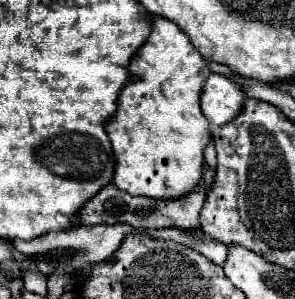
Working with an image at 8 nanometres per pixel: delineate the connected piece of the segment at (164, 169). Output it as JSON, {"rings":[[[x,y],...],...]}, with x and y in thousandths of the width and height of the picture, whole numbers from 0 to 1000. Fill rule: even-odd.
{"rings":[[[525,57],[505,137],[444,197],[437,231],[471,271],[417,291],[403,365],[363,418],[397,532],[383,612],[437,652],[532,672],[634,659],[681,612],[688,512],[722,465],[681,371],[688,278],[715,251],[708,211],[586,70]]]}

